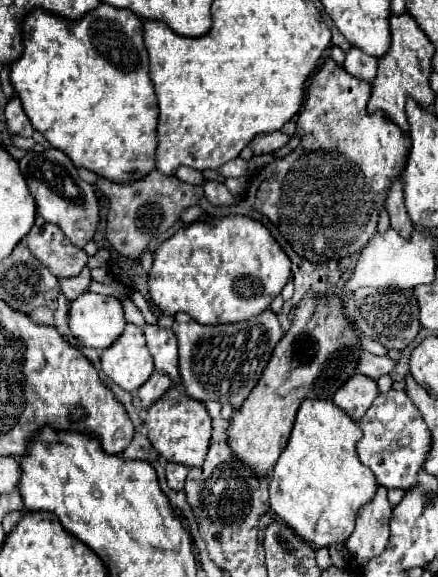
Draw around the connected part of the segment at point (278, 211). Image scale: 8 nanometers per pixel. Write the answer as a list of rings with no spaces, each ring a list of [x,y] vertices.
[[[331,57],[323,59],[307,81],[305,99],[297,115],[295,135],[299,135],[299,145],[287,157],[275,159],[261,169],[247,189],[249,205],[267,215],[289,241],[293,251],[311,263],[325,265],[361,251],[363,243],[367,243],[377,227],[387,179],[391,179],[391,175],[399,175],[399,167],[403,167],[403,155],[407,155],[409,139],[401,127],[381,111],[375,111],[373,115],[367,113],[369,95],[371,85],[367,81],[349,75]]]

